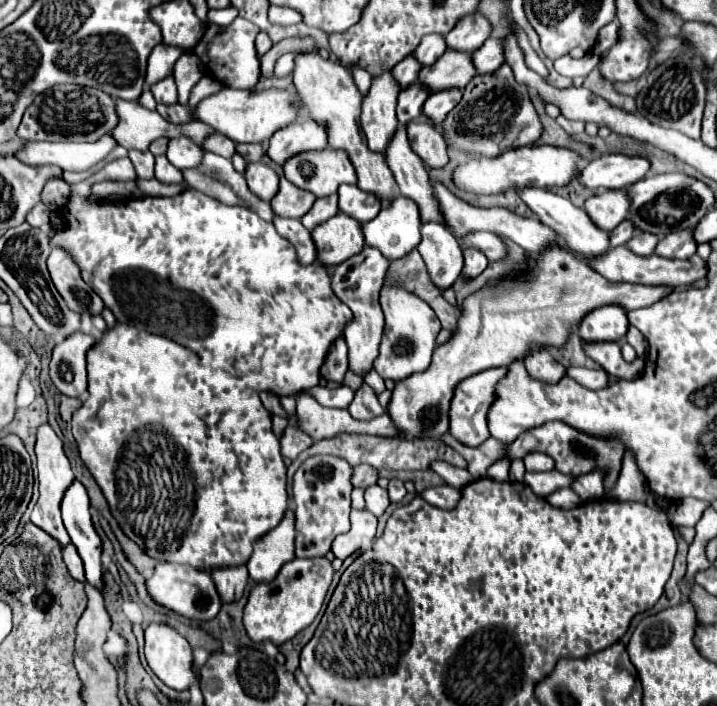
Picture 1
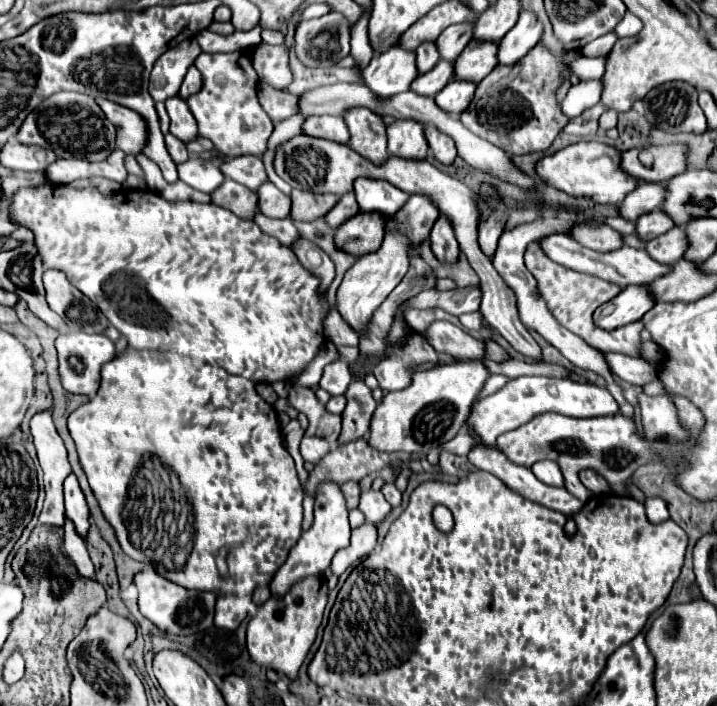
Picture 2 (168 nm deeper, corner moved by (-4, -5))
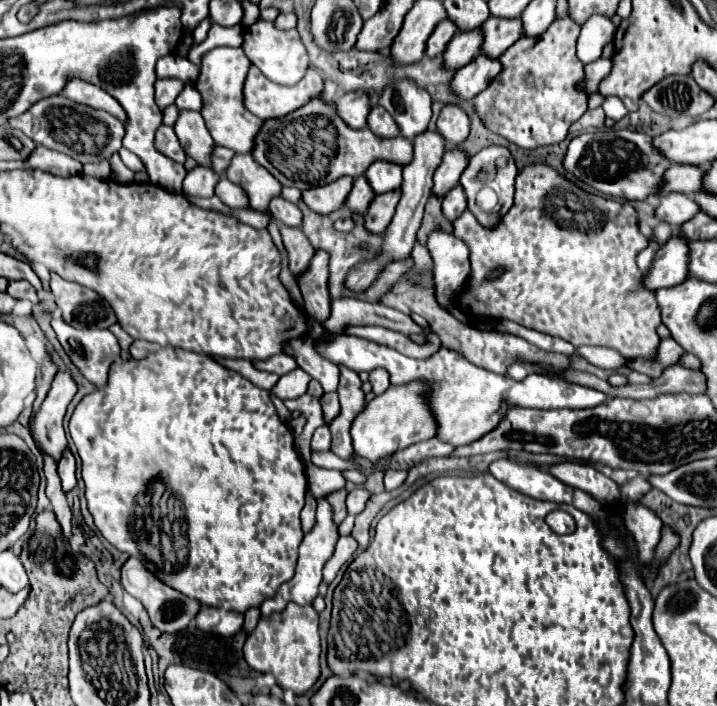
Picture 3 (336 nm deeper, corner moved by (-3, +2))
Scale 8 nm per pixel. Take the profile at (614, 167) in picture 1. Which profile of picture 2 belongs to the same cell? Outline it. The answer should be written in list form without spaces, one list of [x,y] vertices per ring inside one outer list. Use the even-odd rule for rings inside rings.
[[[683,143],[651,145],[647,149],[629,149],[623,153],[623,167],[641,181],[663,183],[687,171],[689,147]]]

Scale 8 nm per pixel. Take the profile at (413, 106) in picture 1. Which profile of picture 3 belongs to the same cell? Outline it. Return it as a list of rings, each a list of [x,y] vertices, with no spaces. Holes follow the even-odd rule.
[[[480,28],[470,32],[456,32],[456,36],[450,40],[448,48],[442,52],[442,64],[446,70],[458,70],[466,66],[474,56],[480,54],[480,42],[482,34]]]

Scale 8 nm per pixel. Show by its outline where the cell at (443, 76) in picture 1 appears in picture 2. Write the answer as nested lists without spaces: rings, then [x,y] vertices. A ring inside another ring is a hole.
[[[473,39],[455,61],[455,79],[479,83],[497,63],[497,43]]]

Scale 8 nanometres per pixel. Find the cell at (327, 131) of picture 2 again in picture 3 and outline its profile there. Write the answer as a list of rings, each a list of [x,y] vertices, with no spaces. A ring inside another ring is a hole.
[[[348,92],[342,98],[334,100],[336,114],[350,126],[350,128],[364,128],[366,126],[366,114],[370,108],[370,100],[364,92]]]

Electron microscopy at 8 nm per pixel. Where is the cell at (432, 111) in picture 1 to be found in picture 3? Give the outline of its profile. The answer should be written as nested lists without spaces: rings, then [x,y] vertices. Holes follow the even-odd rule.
[[[480,54],[476,60],[454,72],[454,78],[450,80],[450,92],[460,100],[472,100],[490,84],[494,76],[498,76],[498,72],[500,62]]]

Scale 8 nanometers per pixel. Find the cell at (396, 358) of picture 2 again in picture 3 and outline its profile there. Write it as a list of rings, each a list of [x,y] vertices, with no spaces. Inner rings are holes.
[[[376,368],[370,372],[370,382],[372,382],[372,388],[376,394],[382,394],[388,386],[390,386],[390,376],[388,376],[388,370],[386,368]]]

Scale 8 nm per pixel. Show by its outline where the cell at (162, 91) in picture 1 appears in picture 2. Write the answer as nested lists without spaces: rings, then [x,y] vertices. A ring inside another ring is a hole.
[[[173,97],[173,99],[165,101],[165,107],[167,107],[167,113],[171,117],[171,133],[177,139],[181,139],[183,143],[195,141],[199,137],[197,121],[193,119],[187,103],[181,101],[179,97]]]

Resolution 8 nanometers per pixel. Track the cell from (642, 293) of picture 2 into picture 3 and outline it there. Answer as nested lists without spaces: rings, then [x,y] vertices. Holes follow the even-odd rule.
[[[672,236],[654,256],[652,268],[642,276],[644,288],[656,292],[684,282],[688,276],[688,242]]]

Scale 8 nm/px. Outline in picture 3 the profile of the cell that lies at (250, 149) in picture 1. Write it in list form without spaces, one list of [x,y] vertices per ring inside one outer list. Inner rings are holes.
[[[236,154],[226,168],[226,178],[246,190],[254,210],[266,210],[270,198],[278,196],[282,188],[282,184],[264,166],[256,164],[250,154]]]

